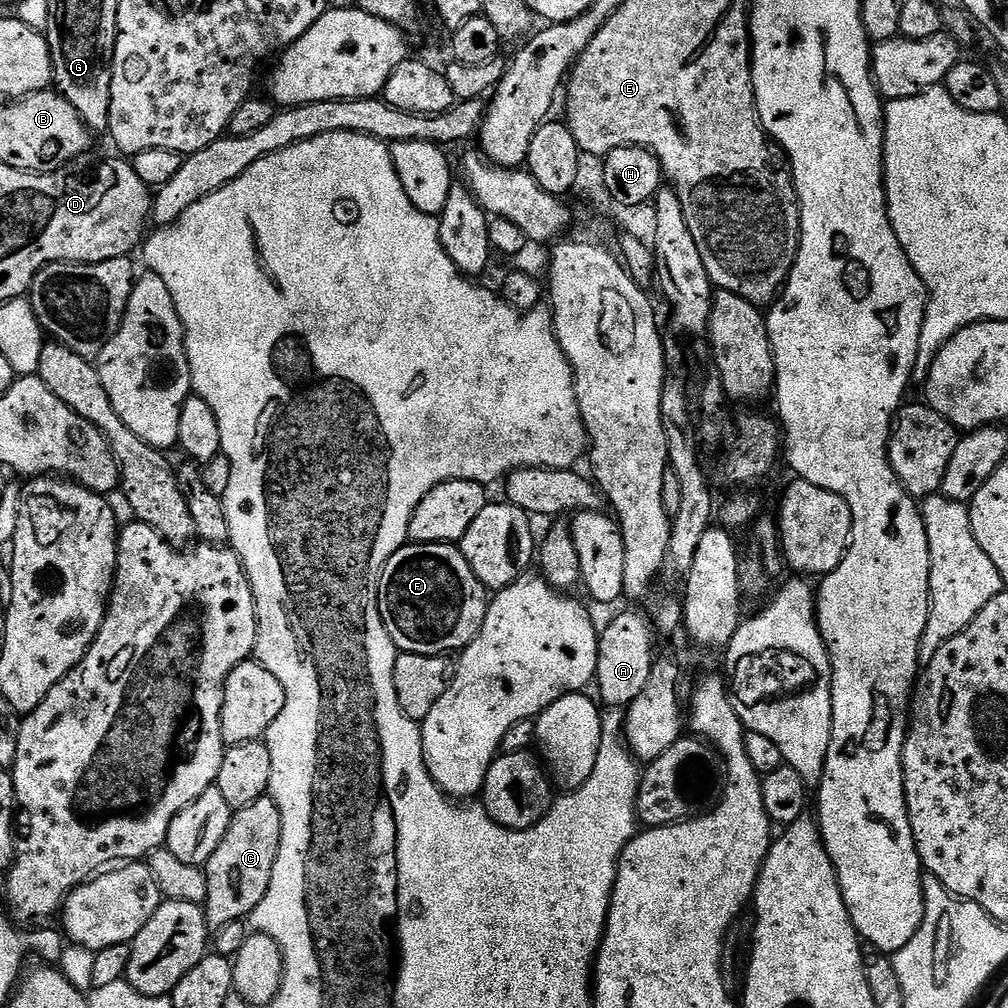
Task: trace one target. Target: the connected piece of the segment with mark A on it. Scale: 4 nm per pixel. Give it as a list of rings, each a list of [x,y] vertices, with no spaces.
[[[624,612],[614,617],[605,628],[603,625],[599,633],[598,666],[594,681],[594,688],[600,691],[598,700],[601,705],[612,710],[624,710],[634,702],[634,698],[638,698],[638,694],[642,694],[654,663],[652,632],[654,628],[649,617],[647,620],[640,612]]]

